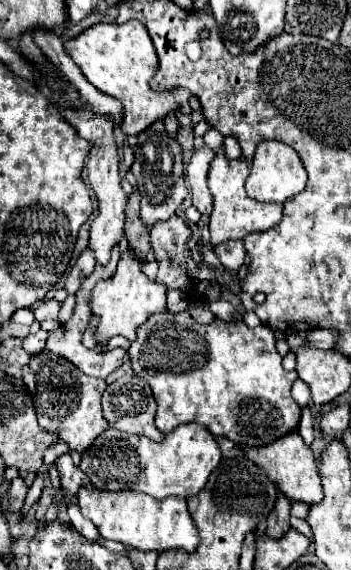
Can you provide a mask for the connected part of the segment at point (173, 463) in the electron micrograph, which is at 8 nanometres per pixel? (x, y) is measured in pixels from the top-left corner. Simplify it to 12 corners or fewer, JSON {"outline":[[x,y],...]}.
{"outline":[[204,426],[162,442],[108,428],[82,454],[100,490],[188,498],[222,450]]}

